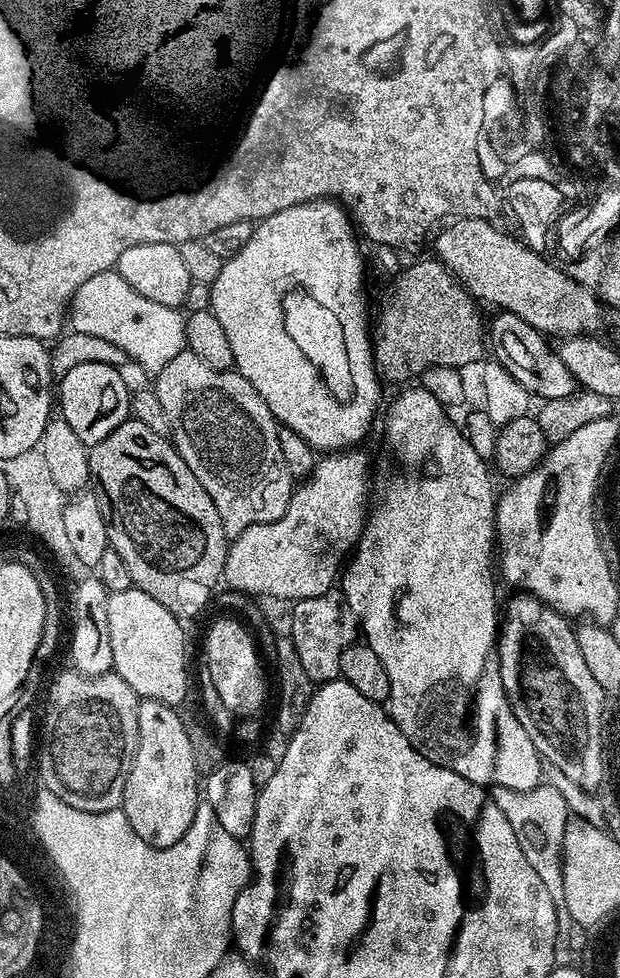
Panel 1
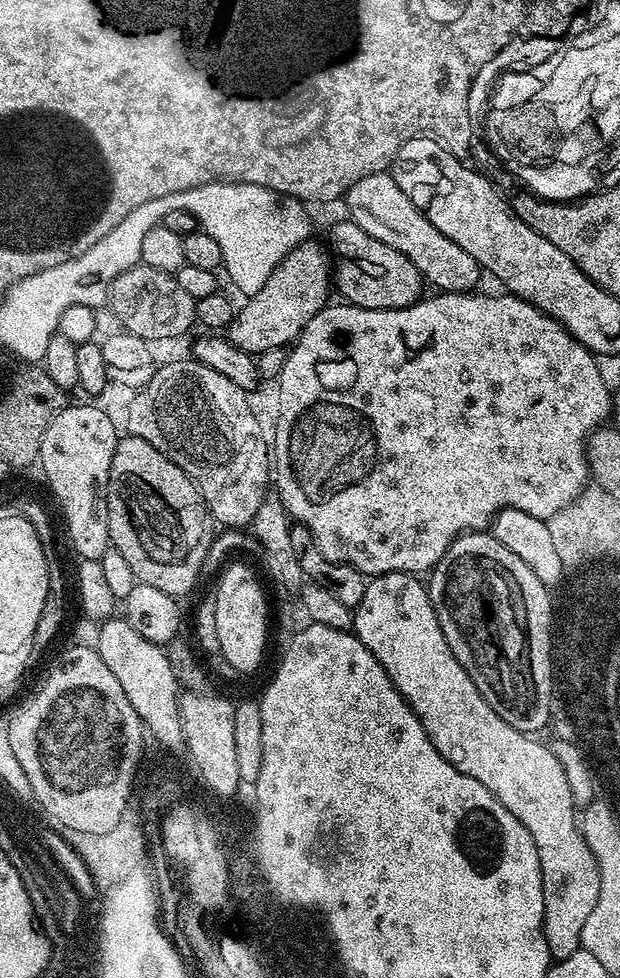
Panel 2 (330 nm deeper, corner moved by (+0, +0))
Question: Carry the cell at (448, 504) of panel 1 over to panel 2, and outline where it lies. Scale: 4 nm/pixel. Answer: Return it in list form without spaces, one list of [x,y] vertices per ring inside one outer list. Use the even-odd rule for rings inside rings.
[[[387,572],[384,576],[371,577],[366,586],[366,594],[362,594],[362,602],[354,609],[352,618],[354,634],[364,643],[366,650],[370,650],[370,654],[374,654],[374,658],[378,658],[378,662],[386,670],[390,682],[394,682],[396,689],[402,693],[405,700],[408,701],[408,705],[414,710],[416,717],[422,722],[422,726],[426,730],[430,742],[434,742],[438,754],[442,754],[442,758],[446,758],[446,762],[450,762],[450,766],[462,770],[462,774],[470,774],[470,778],[474,778],[474,782],[482,782],[482,786],[486,786],[486,790],[490,790],[494,794],[494,798],[498,798],[498,802],[502,802],[502,806],[506,806],[506,810],[510,810],[510,814],[514,814],[514,818],[518,818],[518,822],[522,822],[522,826],[526,826],[530,838],[534,838],[544,883],[544,933],[546,934],[548,954],[553,961],[565,960],[570,958],[570,954],[581,951],[582,926],[586,925],[586,918],[593,913],[598,903],[600,882],[598,862],[578,827],[578,805],[572,799],[572,790],[570,782],[567,780],[566,770],[563,769],[555,754],[551,752],[547,743],[539,744],[535,735],[520,732],[514,726],[510,726],[510,722],[498,718],[498,714],[489,706],[486,698],[482,698],[482,694],[478,694],[478,686],[474,686],[470,674],[466,674],[466,670],[458,662],[458,658],[454,658],[454,654],[442,634],[442,626],[438,626],[438,618],[432,609],[427,587],[421,581],[419,584],[416,580],[419,579],[415,575],[406,572]]]

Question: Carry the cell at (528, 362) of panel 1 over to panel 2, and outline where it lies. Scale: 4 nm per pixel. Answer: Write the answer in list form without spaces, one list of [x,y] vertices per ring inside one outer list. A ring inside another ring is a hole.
[[[348,218],[329,230],[328,240],[334,257],[334,288],[337,293],[340,291],[344,295],[341,297],[347,303],[370,310],[394,310],[410,306],[421,299],[422,277],[418,266],[414,266],[406,254],[394,250],[394,246],[378,242],[378,238],[366,234],[366,230]]]

